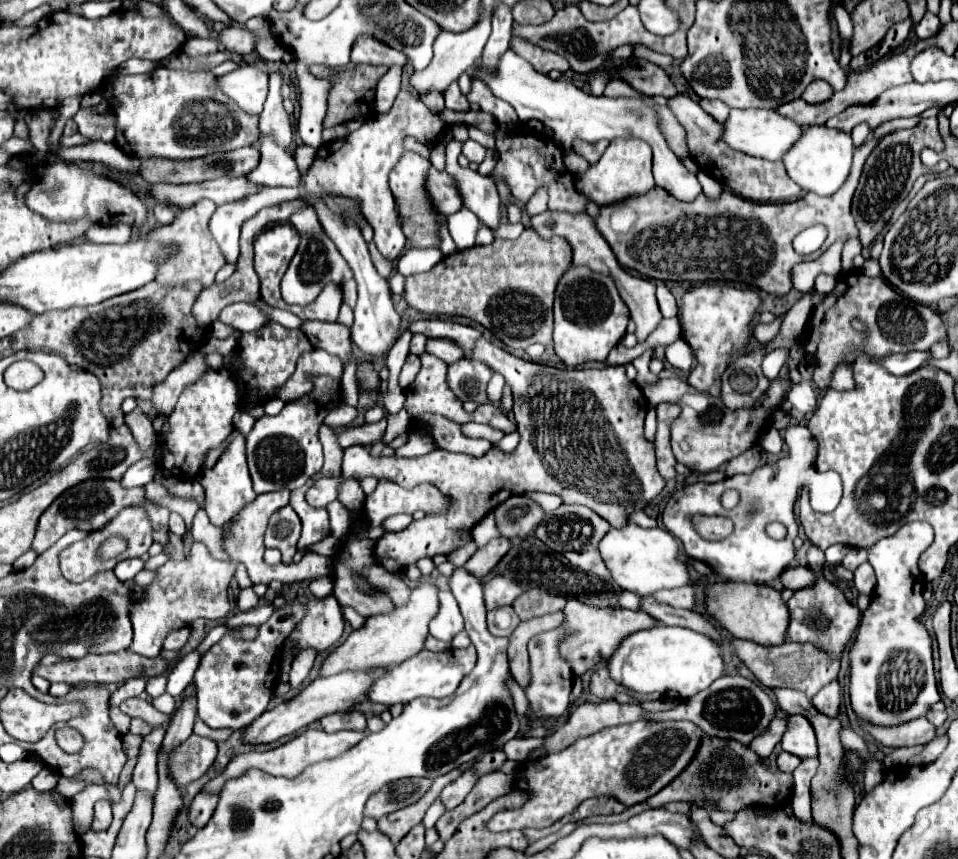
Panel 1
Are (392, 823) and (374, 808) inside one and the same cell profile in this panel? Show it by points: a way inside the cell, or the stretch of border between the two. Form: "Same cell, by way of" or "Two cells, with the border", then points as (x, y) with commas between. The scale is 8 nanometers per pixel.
Two cells, with the border (377, 821), (387, 814), (392, 814), (397, 810), (402, 810), (411, 806), (411, 804), (421, 801), (421, 798), (431, 789), (433, 779)

